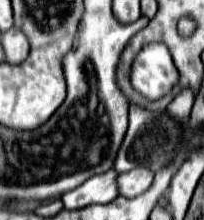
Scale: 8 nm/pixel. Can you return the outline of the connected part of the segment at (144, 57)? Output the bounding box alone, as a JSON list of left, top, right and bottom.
[136,44,178,100]

